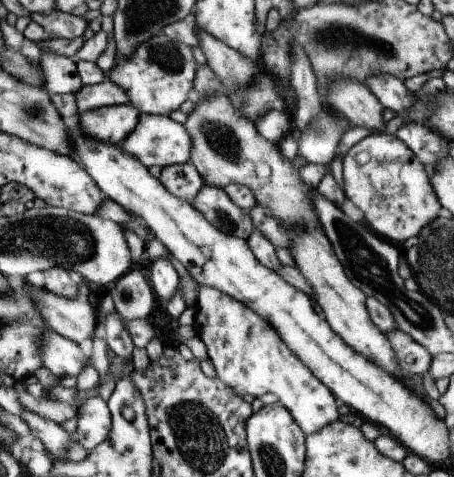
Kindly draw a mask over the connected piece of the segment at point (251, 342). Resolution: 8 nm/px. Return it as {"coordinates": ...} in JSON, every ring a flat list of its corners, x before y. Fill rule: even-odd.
{"coordinates":[[200,286,198,300,196,301,197,307,195,309,194,328,196,335,200,336,205,342,209,359,212,361,216,369,217,376,233,388,235,394,245,396,251,394,253,397,263,396,267,392,275,394,279,398,279,402,291,411,295,417,299,428,307,436,315,434,319,430,323,430,325,426,331,426,333,422,339,420,339,399,336,394,321,382,317,375,309,370,306,362,303,362,288,344,285,344,284,339,277,330,273,328,272,323,267,322,257,311,252,307,245,306,244,302,239,302,236,298,231,298,229,294,217,290,212,286]]}

